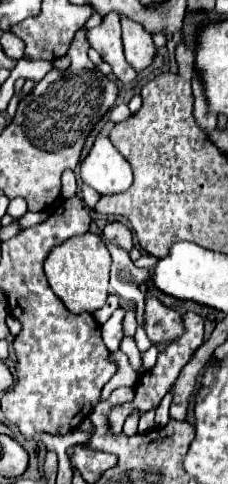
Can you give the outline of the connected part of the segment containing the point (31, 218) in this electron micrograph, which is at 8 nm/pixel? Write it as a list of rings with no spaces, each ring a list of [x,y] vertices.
[[[28,211],[18,223],[22,229],[32,227],[44,222],[48,218],[49,214],[45,211],[41,212],[30,212]]]

